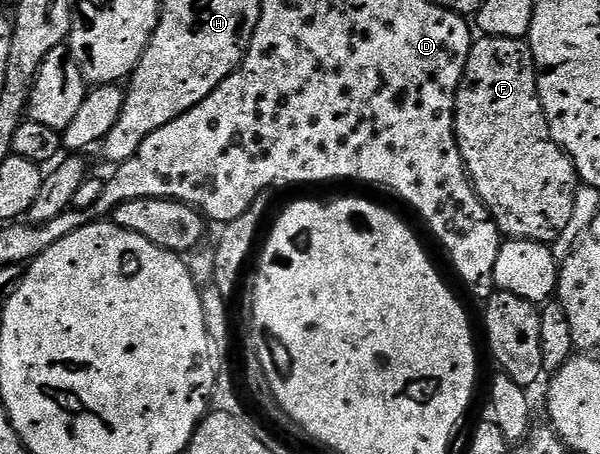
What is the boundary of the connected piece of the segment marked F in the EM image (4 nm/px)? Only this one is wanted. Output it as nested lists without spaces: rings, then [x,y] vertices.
[[[480,36],[472,43],[472,51],[468,57],[468,63],[464,69],[464,75],[460,86],[456,89],[456,143],[460,149],[460,155],[464,166],[468,170],[468,178],[472,187],[476,189],[476,195],[486,204],[490,216],[496,222],[501,235],[505,239],[517,238],[518,240],[534,240],[535,242],[553,243],[556,238],[568,233],[568,225],[571,224],[571,217],[574,211],[575,192],[578,187],[578,175],[576,166],[572,159],[564,153],[561,146],[552,138],[548,127],[548,121],[544,115],[544,109],[540,103],[540,93],[536,87],[536,61],[532,58],[532,50],[528,47],[527,41],[523,38],[489,38]]]

